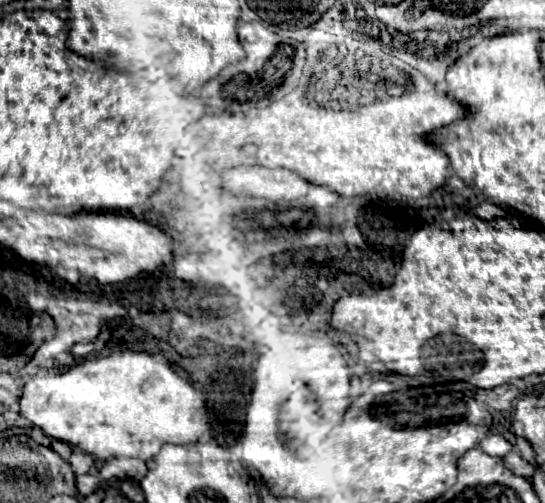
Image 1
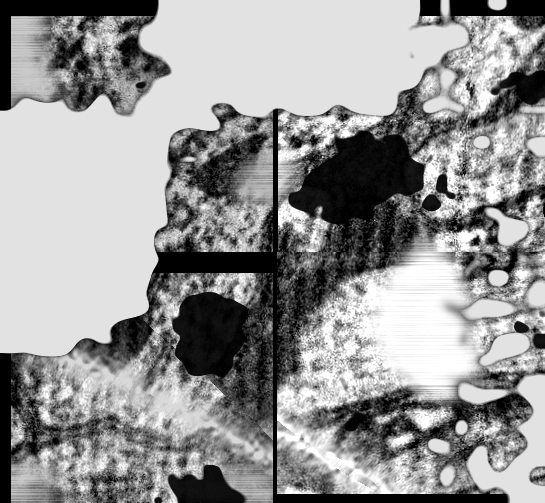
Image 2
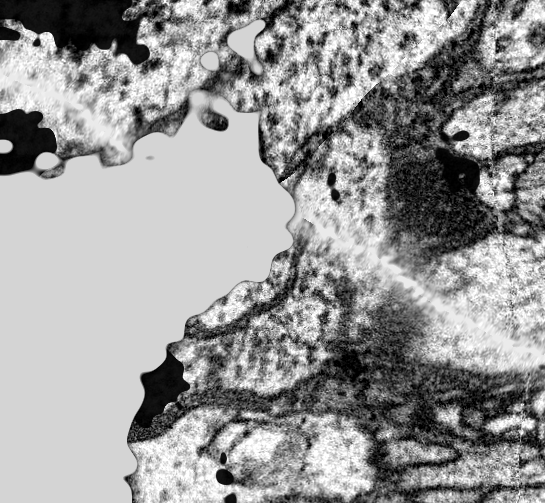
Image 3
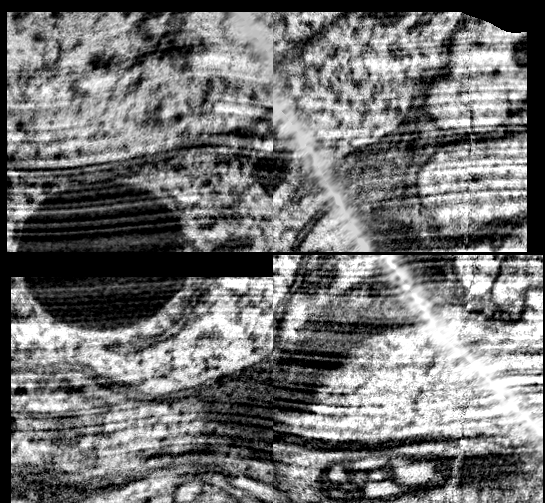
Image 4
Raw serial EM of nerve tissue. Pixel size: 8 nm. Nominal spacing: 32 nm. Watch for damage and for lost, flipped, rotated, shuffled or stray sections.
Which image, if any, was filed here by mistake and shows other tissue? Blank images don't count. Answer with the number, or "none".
1

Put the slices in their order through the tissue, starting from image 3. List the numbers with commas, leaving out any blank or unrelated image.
3, 4, 2

